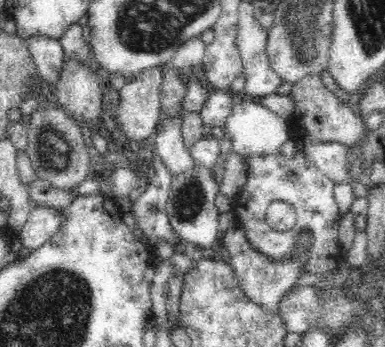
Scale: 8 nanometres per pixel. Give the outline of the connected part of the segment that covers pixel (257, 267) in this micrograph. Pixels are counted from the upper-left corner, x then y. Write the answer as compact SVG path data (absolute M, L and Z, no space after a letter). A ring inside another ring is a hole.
M238 218L233 220L231 227L227 229L222 239L225 249L229 251L231 263L235 274L237 274L238 282L241 284L241 290L245 291L251 300L257 300L271 312L279 314L280 297L293 287L297 278L306 271L306 261L308 255L311 254L312 232L308 231L306 227L303 231L297 232L295 243L292 244L292 251L284 258L271 258L265 252L255 250L253 244L246 241L245 227L242 227L241 220Z

